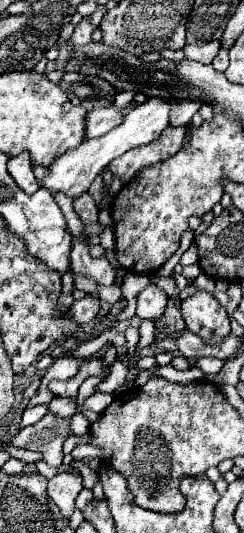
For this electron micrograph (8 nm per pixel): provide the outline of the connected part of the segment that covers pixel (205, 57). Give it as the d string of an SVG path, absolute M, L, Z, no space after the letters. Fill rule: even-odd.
M207 41L207 43L195 43L195 45L185 45L185 57L199 61L199 63L211 63L213 57L219 53L221 45L219 41Z

